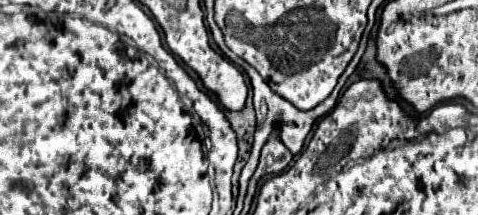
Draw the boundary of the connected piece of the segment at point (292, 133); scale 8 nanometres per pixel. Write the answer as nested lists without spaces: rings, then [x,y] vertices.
[[[246,70],[246,74],[248,74],[248,78],[250,78],[252,92],[254,92],[254,110],[256,110],[256,118],[258,118],[256,132],[270,132],[270,128],[272,128],[272,126],[278,126],[278,122],[280,122],[278,138],[282,140],[282,144],[284,144],[292,154],[298,154],[298,152],[302,150],[304,140],[306,140],[306,136],[310,134],[314,122],[316,122],[318,118],[322,118],[324,114],[328,114],[328,112],[334,108],[334,104],[338,102],[338,90],[336,90],[336,92],[332,92],[322,104],[318,104],[316,108],[312,108],[310,112],[300,112],[300,110],[294,108],[290,102],[286,102],[282,96],[274,94],[274,92],[270,90],[270,86],[262,80],[262,76],[260,76],[256,70]]]

